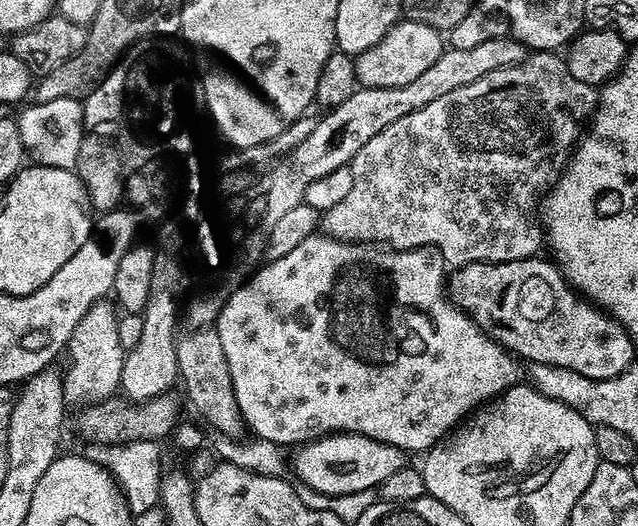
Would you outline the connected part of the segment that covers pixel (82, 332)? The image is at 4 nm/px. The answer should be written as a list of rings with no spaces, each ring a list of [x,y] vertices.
[[[99,302],[80,318],[76,330],[72,334],[68,345],[68,356],[70,361],[66,364],[64,375],[62,376],[63,398],[67,405],[78,404],[77,406],[89,406],[104,400],[109,400],[119,391],[122,380],[122,362],[124,359],[124,349],[118,334],[119,317],[114,317],[115,309],[109,308],[109,303]]]

